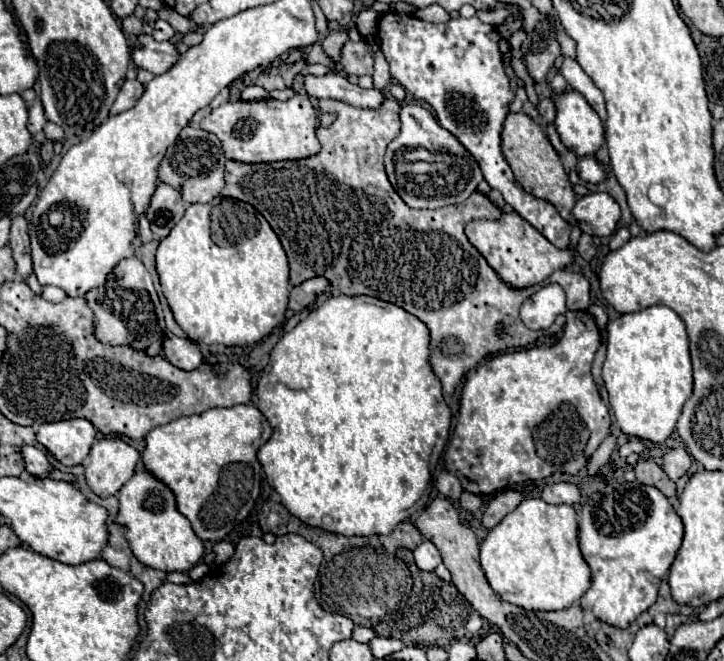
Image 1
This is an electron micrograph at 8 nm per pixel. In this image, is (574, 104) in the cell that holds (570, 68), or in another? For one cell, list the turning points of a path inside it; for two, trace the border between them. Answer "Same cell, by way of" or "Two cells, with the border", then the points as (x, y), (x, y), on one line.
Two cells, with the border (570, 89), (578, 91), (580, 95), (583, 95), (583, 98), (586, 99), (604, 122)

